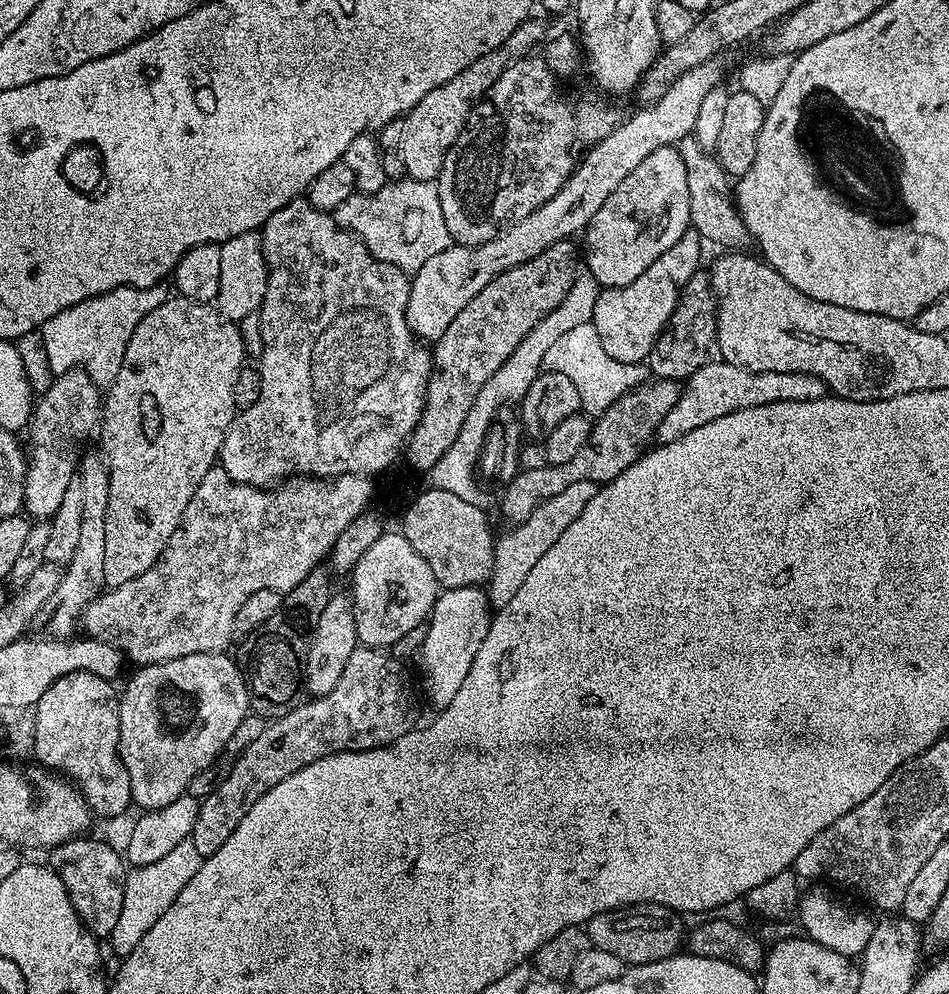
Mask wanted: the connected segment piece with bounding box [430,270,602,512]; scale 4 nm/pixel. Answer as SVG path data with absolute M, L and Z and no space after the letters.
M582 270L578 278L574 280L574 285L571 286L570 293L567 294L566 298L546 318L538 322L529 334L526 334L526 338L515 348L514 354L499 367L495 374L486 380L486 384L482 386L477 397L474 398L474 403L470 406L469 413L466 414L466 419L462 422L462 427L458 430L453 445L450 446L449 450L446 450L446 453L442 454L442 458L430 470L433 487L447 490L450 494L465 499L470 505L478 506L487 512L491 511L495 504L497 507L497 495L495 498L494 495L478 486L476 464L498 407L512 401L514 401L514 404L523 401L526 391L530 390L530 386L542 371L541 368L547 351L563 335L570 333L575 327L591 323L595 303L600 297L601 291L602 286L594 278L592 272Z

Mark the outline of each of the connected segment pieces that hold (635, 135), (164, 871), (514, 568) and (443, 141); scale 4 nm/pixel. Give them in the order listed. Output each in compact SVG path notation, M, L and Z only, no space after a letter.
M719 59L707 60L694 66L694 70L686 70L686 74L677 78L662 98L650 105L640 106L629 120L622 121L613 132L605 131L601 140L583 153L558 194L522 218L522 222L510 226L498 238L485 244L469 246L453 243L442 250L442 254L434 254L434 258L419 268L410 280L408 323L412 325L413 333L424 342L439 340L446 326L458 318L458 310L462 310L462 306L466 306L466 302L470 302L470 298L474 298L474 294L478 294L478 290L485 288L495 276L507 268L534 259L554 242L575 237L575 232L583 233L594 214L602 210L606 198L622 186L627 176L638 170L638 162L650 158L654 150L679 145L685 136L692 135L706 94L721 87L724 68L720 63Z
M191 838L178 843L174 850L169 850L162 858L149 865L133 867L124 877L124 897L122 898L122 914L118 914L118 926L114 926L110 937L110 948L121 957L130 954L138 942L142 942L142 934L174 906L174 898L182 894L182 889L186 887L186 882L198 874L198 870L203 866L205 857L198 854L198 849L194 847Z
M578 482L573 487L568 487L562 494L555 495L554 498L546 499L535 508L530 517L522 523L515 525L506 536L497 539L494 570L486 585L489 607L499 611L502 606L518 594L519 587L522 586L530 570L535 563L554 546L554 542L562 536L562 531L570 526L570 522L582 514L586 508L586 503L597 494L599 485L592 482Z
M529 18L506 38L506 42L500 48L496 48L490 54L480 56L462 74L454 74L442 86L430 90L422 102L418 102L403 117L406 124L403 129L402 144L400 146L400 160L405 163L407 175L414 180L435 181L440 175L442 166L446 162L446 154L454 146L454 142L466 130L468 116L475 105L485 99L486 93L502 78L502 72L506 70L513 60L522 60L529 55L545 39L544 24L535 18Z

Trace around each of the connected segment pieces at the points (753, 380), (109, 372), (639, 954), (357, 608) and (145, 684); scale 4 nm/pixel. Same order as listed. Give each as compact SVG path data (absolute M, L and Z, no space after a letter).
M713 362L702 366L683 385L680 398L674 410L660 423L655 439L661 444L669 444L714 418L734 414L738 410L750 410L750 406L766 406L774 402L814 402L829 395L830 389L821 376L809 372L751 372L733 364Z
M160 281L150 287L116 287L106 294L84 299L48 318L38 330L48 354L54 375L83 368L99 387L107 387L118 376L130 335L146 314L170 297L167 283Z
M634 904L590 918L586 931L593 948L618 954L626 966L649 964L677 955L686 944L685 917L661 904Z
M385 531L378 542L362 554L362 562L358 562L350 574L351 580L356 639L369 648L384 650L396 644L402 634L410 634L414 626L425 623L436 604L438 585L430 566L399 531Z
M203 652L202 654L186 654L182 658L163 660L160 664L145 664L135 669L132 681L125 686L120 696L120 757L126 766L126 774L130 774L130 790L132 791L132 802L137 809L149 810L168 806L184 793L187 793L188 783L195 778L206 766L210 766L218 758L218 754L230 742L230 734L238 730L238 722L249 715L250 712L250 684L240 665L235 659L232 660L224 652Z

